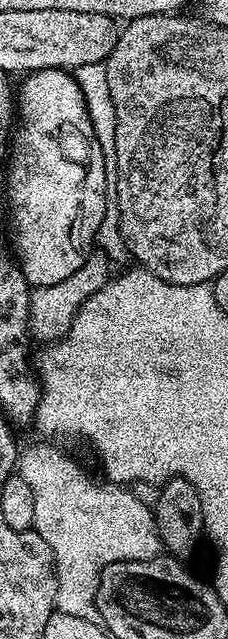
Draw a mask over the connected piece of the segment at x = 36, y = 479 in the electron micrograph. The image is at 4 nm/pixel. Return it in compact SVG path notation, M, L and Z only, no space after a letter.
M24 445L22 449L19 451L19 461L17 472L21 476L21 480L25 480L25 484L29 484L30 490L32 490L35 495L33 496L33 516L35 517L35 525L34 529L41 536L41 540L45 540L49 544L49 548L53 552L53 560L55 561L55 579L57 580L57 596L55 597L55 610L58 613L64 614L65 616L78 616L81 620L89 620L90 622L99 622L99 609L97 608L97 584L99 583L99 577L101 576L101 572L105 569L109 564L113 564L114 562L128 562L129 560L145 560L146 558L156 557L160 553L161 543L159 541L159 533L157 532L157 528L155 527L155 515L153 513L152 507L146 506L145 504L141 504L141 500L137 500L137 496L133 496L133 492L126 485L124 486L114 486L111 482L94 482L93 479L90 478L89 475L86 474L85 471L82 470L81 467L78 466L77 463L74 462L73 459L70 458L67 454L62 454L61 451L58 450L55 446L26 446Z

